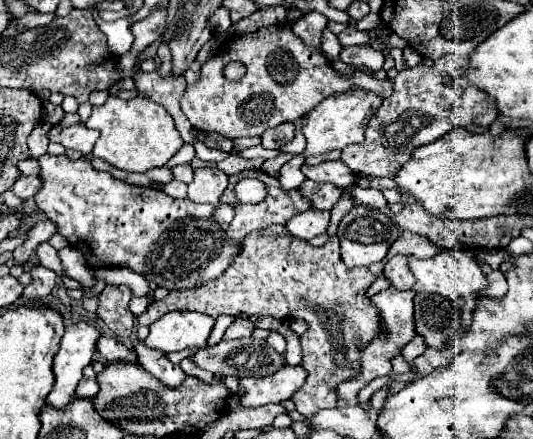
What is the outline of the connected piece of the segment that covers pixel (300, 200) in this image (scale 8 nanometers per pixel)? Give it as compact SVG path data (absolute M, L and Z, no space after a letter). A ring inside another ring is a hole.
M45 153L43 157L39 157L39 165L41 165L39 175L43 177L43 187L35 195L35 203L53 223L57 223L59 233L69 241L69 245L77 247L85 255L89 267L127 265L129 269L147 275L149 281L153 281L159 287L165 287L165 289L193 289L193 287L199 287L207 281L217 279L231 265L235 255L239 253L239 245L247 233L265 229L269 225L285 225L293 215L303 213L305 209L311 207L311 201L305 199L305 195L299 189L293 189L287 193L281 189L281 183L277 177L271 177L271 175L263 173L261 169L245 171L245 173L229 177L229 187L223 191L223 195L219 199L221 203L231 205L235 209L233 221L231 223L217 223L213 217L215 205L193 203L189 199L173 199L153 187L129 185L125 181L111 177L105 171L93 169L89 159L83 159L83 157L73 161L67 155L53 157L53 155ZM245 177L255 177L265 183L267 197L261 203L245 205L235 199L233 189Z

